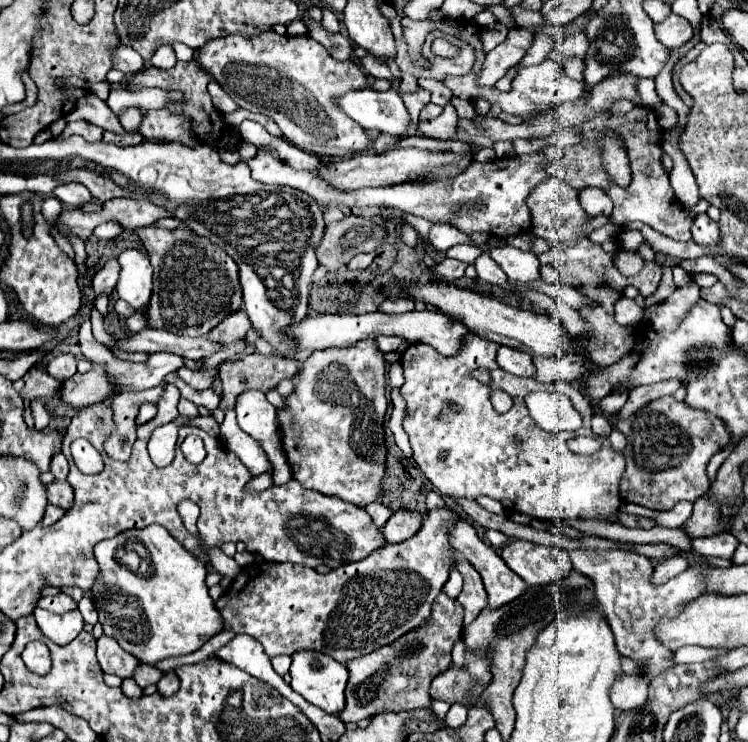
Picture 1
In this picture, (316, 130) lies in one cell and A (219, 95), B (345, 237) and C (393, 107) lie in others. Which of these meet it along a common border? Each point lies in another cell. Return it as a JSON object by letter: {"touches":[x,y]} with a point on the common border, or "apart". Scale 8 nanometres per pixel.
{"A":{"touches":[225,92]},"B":"apart","C":{"touches":[347,114]}}

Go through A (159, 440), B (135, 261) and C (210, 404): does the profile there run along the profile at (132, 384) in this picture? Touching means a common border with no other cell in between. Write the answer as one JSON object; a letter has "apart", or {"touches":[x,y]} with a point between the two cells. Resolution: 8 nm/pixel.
{"A":"apart","B":"apart","C":{"touches":[168,373]}}

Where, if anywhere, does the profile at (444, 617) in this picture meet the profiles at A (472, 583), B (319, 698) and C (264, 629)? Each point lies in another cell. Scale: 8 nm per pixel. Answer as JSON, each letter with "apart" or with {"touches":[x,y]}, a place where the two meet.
{"A":{"touches":[463,612]},"B":{"touches":[345,688]},"C":{"touches":[401,636]}}

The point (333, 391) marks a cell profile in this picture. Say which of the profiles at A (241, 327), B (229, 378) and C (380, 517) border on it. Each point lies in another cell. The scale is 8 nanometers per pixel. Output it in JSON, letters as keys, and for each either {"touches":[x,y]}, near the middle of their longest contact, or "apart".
{"A":"apart","B":{"touches":[296,372]},"C":{"touches":[372,502]}}

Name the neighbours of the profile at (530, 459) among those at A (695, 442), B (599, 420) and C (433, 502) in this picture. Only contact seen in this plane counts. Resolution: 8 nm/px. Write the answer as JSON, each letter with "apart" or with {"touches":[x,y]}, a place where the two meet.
{"A":{"touches":[621,476]},"B":{"touches":[590,423]},"C":{"touches":[436,490]}}

